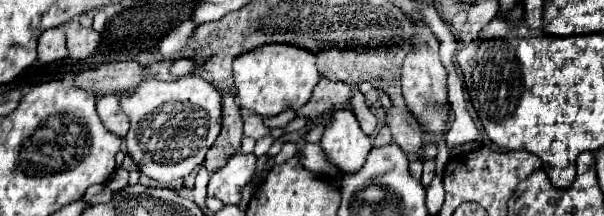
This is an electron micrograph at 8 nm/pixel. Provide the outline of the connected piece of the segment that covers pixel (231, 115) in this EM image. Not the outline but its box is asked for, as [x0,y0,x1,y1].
[204,93,242,173]

